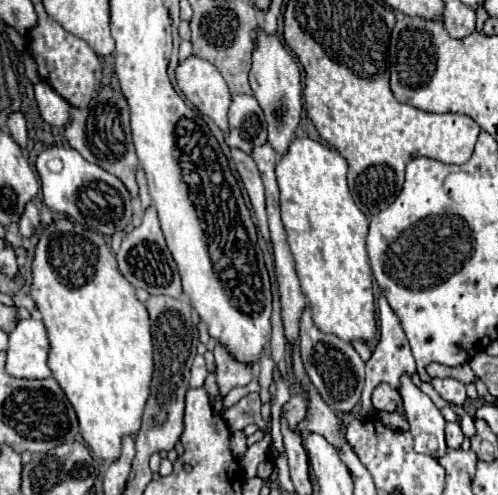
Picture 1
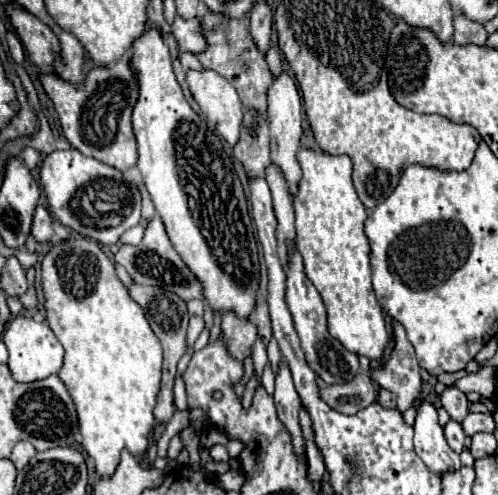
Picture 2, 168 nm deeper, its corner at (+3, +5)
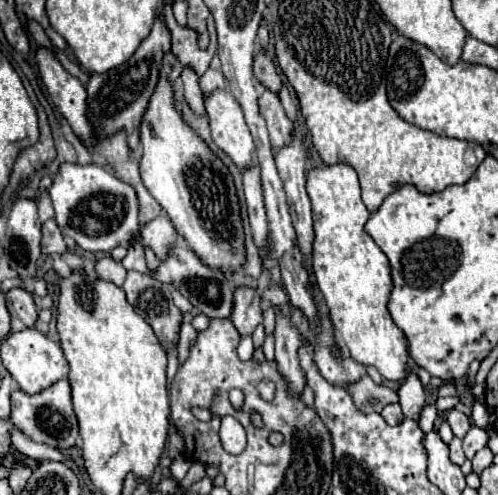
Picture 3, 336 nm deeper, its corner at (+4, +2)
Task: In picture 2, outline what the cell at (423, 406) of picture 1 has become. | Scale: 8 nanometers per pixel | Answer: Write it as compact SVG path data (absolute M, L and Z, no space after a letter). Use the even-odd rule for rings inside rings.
M421 402L415 420L415 452L431 472L439 476L461 468L459 454L445 440L443 428L437 422L437 410L429 402Z

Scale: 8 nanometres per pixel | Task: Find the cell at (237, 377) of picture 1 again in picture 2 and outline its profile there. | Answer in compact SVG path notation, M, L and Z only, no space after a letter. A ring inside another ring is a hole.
M223 312L221 332L233 358L243 360L251 354L251 346L257 338L257 326L251 320L239 318L235 312Z

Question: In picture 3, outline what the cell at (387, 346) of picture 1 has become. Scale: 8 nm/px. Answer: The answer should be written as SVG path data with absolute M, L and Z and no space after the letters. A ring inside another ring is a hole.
M408 371L408 375L400 381L398 387L398 403L402 407L404 417L418 419L418 413L424 407L424 387L414 371Z

